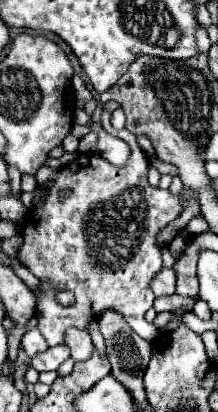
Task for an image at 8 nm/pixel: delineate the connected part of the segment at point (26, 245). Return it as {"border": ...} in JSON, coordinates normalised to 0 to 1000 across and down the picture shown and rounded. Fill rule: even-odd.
{"border":[[[472,269],[463,303],[491,323],[564,337],[601,357],[601,391],[583,405],[528,405],[482,381],[427,371],[427,376],[372,376],[362,386],[390,386],[390,400],[362,391],[335,391],[298,405],[243,410],[225,400],[188,400],[188,410],[161,420],[161,434],[179,444],[179,459],[197,464],[188,493],[170,493],[115,527],[96,546],[96,575],[106,595],[78,609],[78,629],[161,667],[179,672],[179,701],[151,701],[161,716],[161,769],[170,769],[170,799],[206,818],[206,828],[243,842],[289,833],[298,803],[344,794],[408,803],[417,789],[454,789],[463,760],[518,750],[555,760],[573,784],[619,799],[619,808],[674,828],[702,828],[729,813],[729,799],[665,779],[665,755],[702,745],[711,716],[683,701],[693,672],[739,653],[739,600],[720,595],[720,570],[748,551],[766,551],[784,536],[803,536],[830,512],[839,493],[904,488],[904,464],[858,464],[849,454],[821,464],[821,473],[794,473],[766,459],[693,454],[674,439],[674,376],[628,347],[628,333],[592,323],[583,313],[537,318],[509,303],[509,274]],[[289,459],[326,459],[326,478],[298,488],[271,488],[271,468]],[[271,706],[317,706],[344,716],[344,735],[317,745],[289,745],[261,731]]]}

